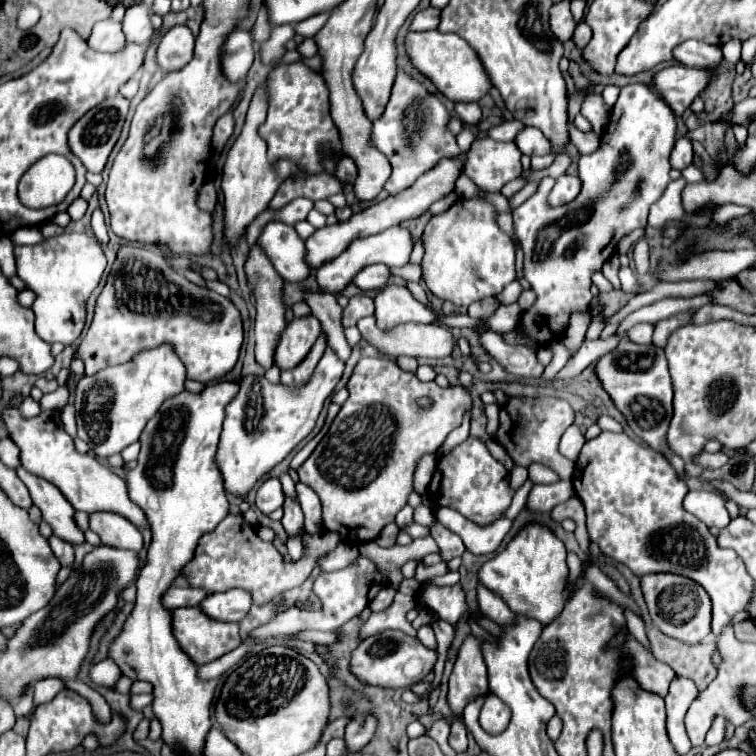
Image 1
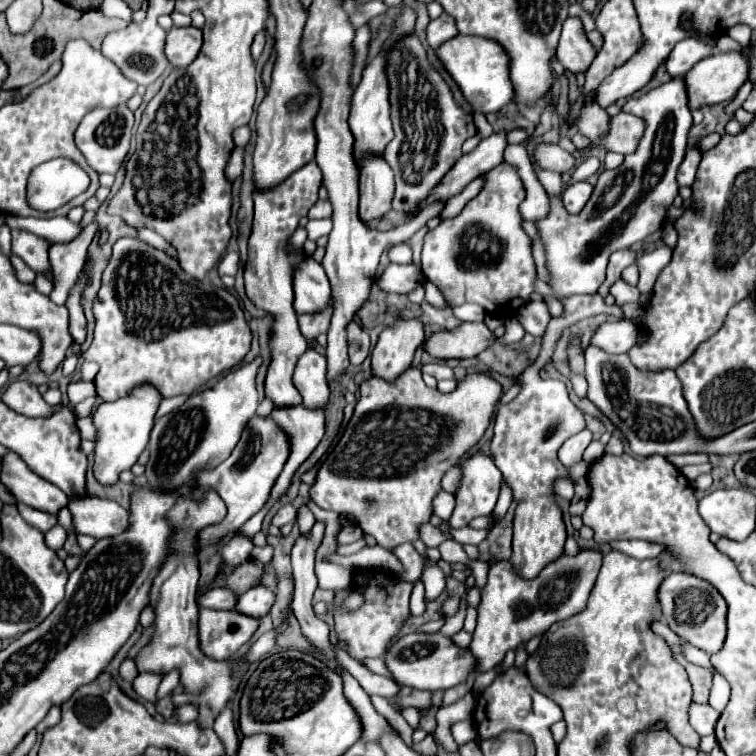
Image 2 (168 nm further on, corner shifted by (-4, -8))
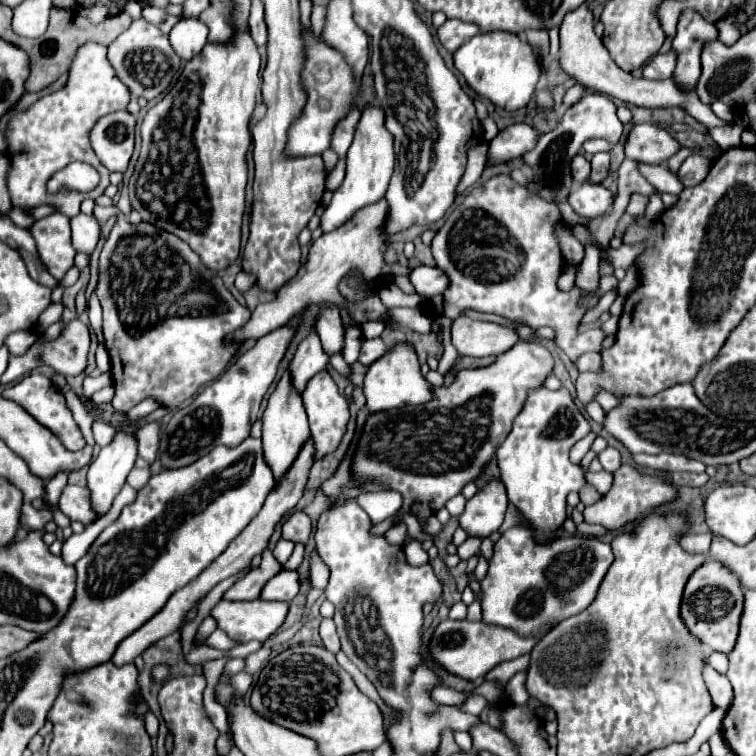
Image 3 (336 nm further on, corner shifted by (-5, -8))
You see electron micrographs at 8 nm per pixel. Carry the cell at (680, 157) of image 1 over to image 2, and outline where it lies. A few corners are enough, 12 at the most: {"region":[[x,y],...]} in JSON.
{"region":[[689,148],[677,174],[679,186],[691,186],[701,160],[697,148]]}

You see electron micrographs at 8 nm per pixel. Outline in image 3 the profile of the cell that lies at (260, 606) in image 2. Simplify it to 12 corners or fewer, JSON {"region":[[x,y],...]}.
{"region":[[296,570],[276,574],[260,594],[262,600],[290,602],[300,590]]}

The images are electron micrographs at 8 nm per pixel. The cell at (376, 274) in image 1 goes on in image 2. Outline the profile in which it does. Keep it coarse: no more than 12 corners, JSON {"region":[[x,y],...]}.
{"region":[[389,264],[377,278],[383,292],[409,294],[419,280],[415,264]]}

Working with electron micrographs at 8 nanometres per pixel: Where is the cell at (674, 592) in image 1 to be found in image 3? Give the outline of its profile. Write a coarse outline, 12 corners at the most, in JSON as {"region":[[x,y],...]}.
{"region":[[708,560],[682,598],[688,630],[724,654],[738,638],[744,588]]}

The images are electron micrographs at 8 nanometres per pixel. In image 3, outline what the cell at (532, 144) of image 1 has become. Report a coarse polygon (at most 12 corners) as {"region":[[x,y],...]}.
{"region":[[582,154],[572,160],[572,176],[584,182],[590,176],[590,162]]}

